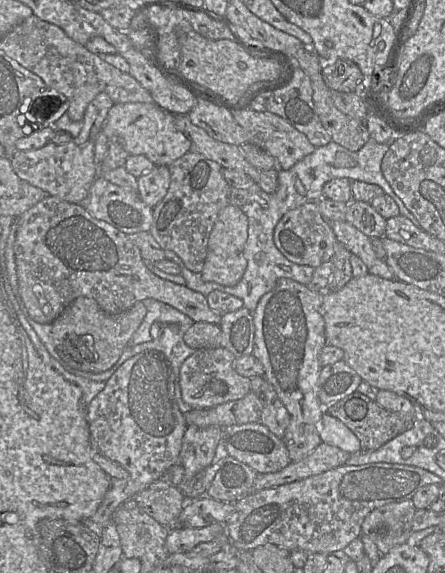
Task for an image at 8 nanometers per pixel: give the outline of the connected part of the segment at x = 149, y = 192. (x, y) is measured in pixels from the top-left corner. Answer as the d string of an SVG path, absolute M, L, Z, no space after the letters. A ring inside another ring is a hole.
M155 166L151 171L137 178L138 194L141 200L154 208L166 195L170 186L168 166Z

